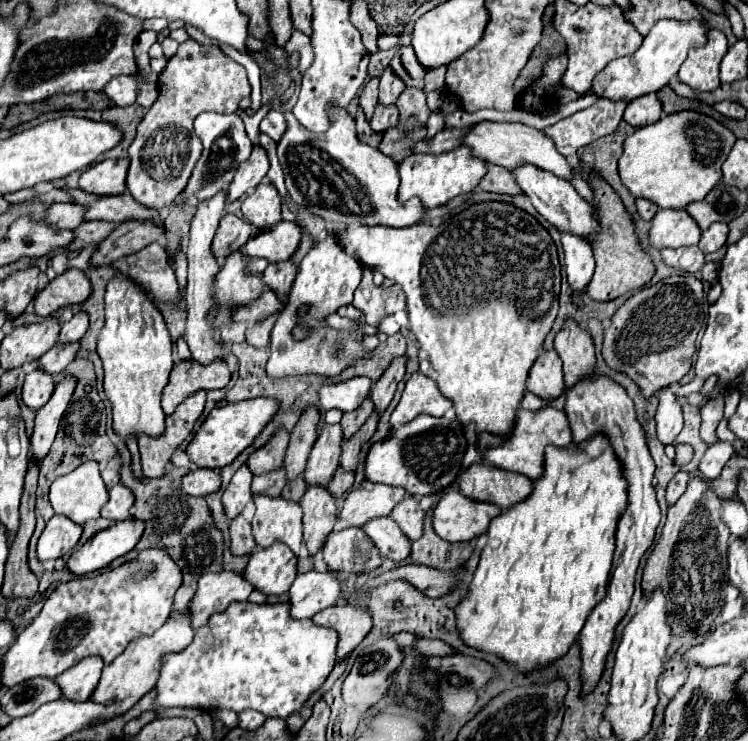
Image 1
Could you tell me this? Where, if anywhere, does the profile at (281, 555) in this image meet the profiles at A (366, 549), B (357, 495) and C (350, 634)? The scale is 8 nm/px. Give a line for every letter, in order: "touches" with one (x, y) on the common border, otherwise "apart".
A: apart
B: apart
C: apart

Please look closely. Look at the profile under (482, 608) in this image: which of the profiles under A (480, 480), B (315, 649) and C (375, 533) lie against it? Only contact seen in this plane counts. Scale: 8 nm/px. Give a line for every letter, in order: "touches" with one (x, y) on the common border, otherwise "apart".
A: touches (520, 500)
B: apart
C: apart

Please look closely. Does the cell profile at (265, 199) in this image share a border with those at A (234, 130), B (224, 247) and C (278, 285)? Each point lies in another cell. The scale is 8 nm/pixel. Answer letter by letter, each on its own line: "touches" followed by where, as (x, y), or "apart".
A: apart
B: touches (249, 222)
C: apart

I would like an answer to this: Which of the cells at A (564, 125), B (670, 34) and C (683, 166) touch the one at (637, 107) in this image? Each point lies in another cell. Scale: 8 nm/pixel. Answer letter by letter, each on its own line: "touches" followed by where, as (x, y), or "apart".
A: touches (624, 110)
B: touches (641, 96)
C: touches (651, 123)

